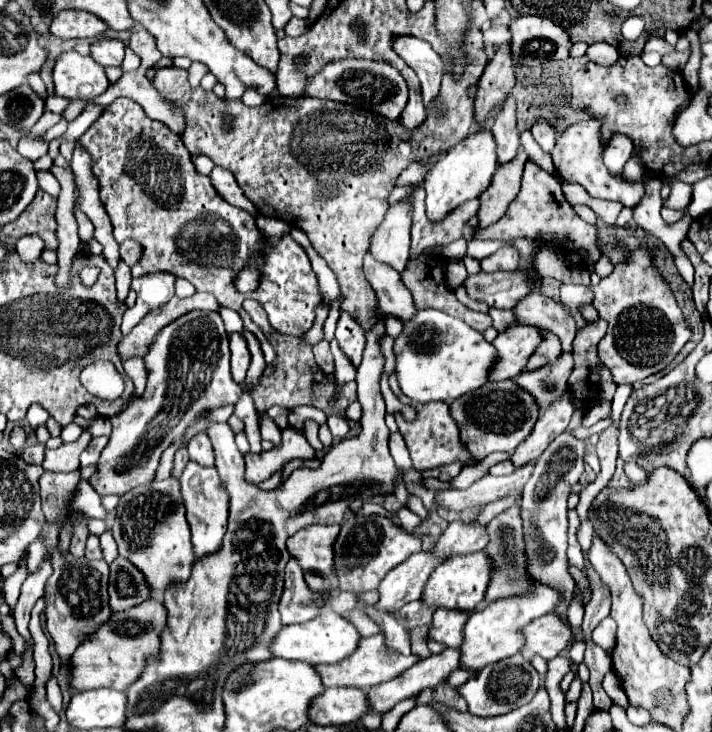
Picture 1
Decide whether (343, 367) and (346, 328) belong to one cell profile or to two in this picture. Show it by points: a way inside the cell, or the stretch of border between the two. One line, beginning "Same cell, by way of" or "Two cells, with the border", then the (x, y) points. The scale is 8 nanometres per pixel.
Two cells, with the border (334, 339), (336, 339), (339, 348), (343, 351), (343, 354), (347, 356), (347, 358), (351, 361), (351, 364), (356, 369)

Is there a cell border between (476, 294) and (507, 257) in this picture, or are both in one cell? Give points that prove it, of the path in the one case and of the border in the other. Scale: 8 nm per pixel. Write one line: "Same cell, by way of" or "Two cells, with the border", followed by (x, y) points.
Two cells, with the border (482, 271), (488, 273), (498, 271), (505, 271), (506, 273), (511, 273), (516, 272), (517, 270), (521, 270)

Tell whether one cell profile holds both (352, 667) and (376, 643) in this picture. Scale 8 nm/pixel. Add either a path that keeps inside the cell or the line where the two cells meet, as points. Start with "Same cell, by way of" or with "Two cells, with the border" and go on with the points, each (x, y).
Same cell, by way of (369, 661)

